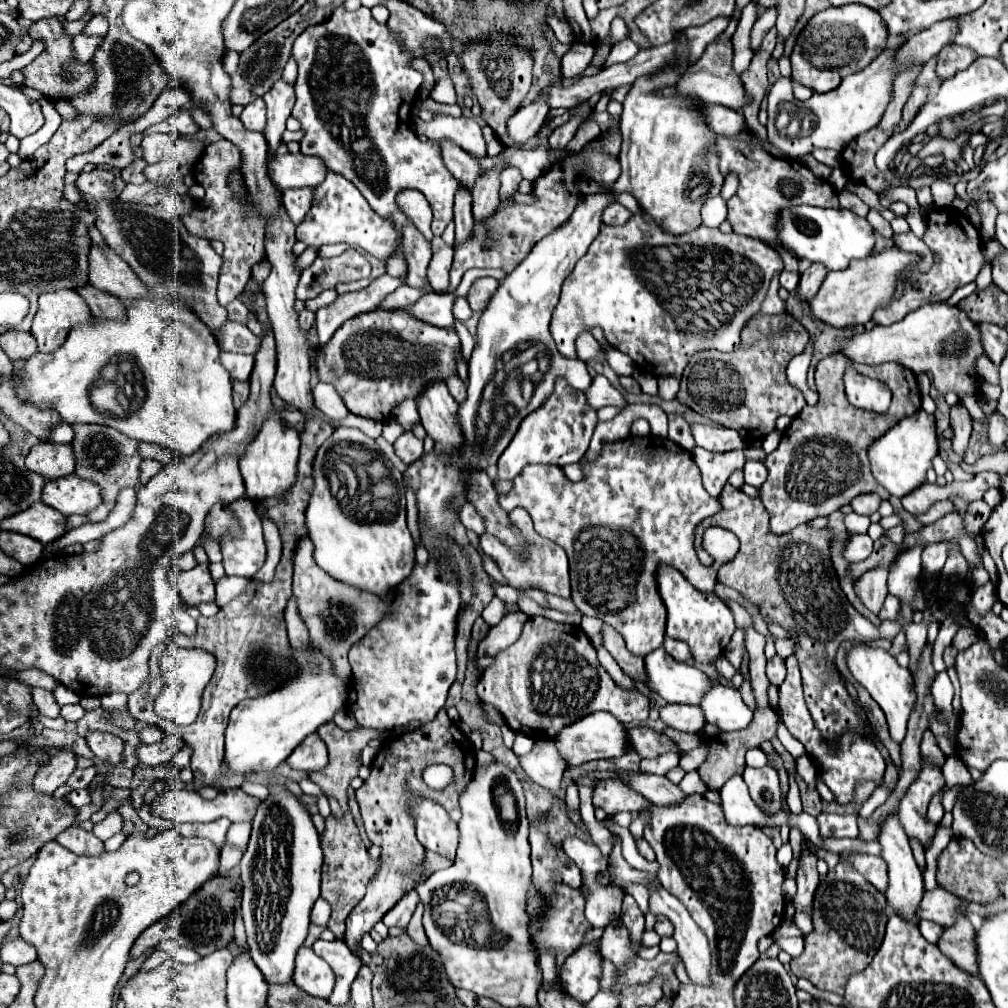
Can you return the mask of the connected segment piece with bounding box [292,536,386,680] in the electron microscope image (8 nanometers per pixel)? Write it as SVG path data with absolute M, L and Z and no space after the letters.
M304 536L296 548L294 554L294 598L298 602L298 614L302 622L308 628L308 634L312 638L312 644L332 660L332 666L336 668L336 676L350 680L352 670L348 664L348 650L372 628L376 626L376 620L380 620L386 614L384 602L368 592L356 590L352 586L344 586L342 582L336 582L320 566L316 566L312 558L314 546L308 536Z

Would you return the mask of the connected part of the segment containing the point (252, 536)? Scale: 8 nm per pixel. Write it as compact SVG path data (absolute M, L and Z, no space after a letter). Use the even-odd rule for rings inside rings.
M246 496L234 500L232 512L240 518L240 528L228 532L220 540L222 564L226 574L252 578L266 560L266 546L262 538L262 522L254 510L254 502Z

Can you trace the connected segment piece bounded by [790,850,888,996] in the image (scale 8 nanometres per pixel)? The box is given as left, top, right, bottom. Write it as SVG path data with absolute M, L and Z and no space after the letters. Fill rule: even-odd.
M840 852L840 862L820 882L814 896L814 930L804 938L802 956L790 962L790 968L798 978L806 978L818 990L828 990L838 996L844 996L850 974L862 972L872 962L888 922L886 898L856 868L852 868L848 858L854 854L858 852Z

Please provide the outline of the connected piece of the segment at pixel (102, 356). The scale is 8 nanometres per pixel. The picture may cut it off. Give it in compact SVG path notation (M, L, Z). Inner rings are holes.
M134 300L126 308L126 322L108 322L98 320L88 322L88 326L78 326L68 334L68 342L60 346L60 350L52 354L36 354L32 356L14 376L14 390L18 400L32 404L40 410L52 408L60 414L62 422L66 424L104 424L116 428L118 432L126 434L132 440L158 444L172 450L174 458L184 458L198 452L212 436L230 432L236 424L236 408L232 404L232 380L226 368L220 362L220 348L204 324L196 322L188 310L180 304L168 300L166 304L156 304L152 300ZM120 354L128 354L136 360L138 368L144 374L144 390L146 398L144 404L128 414L126 418L114 418L110 414L100 414L90 402L90 388L92 382L98 380L100 370Z

